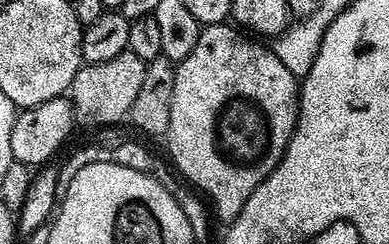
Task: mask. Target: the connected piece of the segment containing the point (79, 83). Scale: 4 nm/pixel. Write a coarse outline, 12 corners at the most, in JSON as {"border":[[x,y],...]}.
{"border":[[131,50],[79,67],[75,117],[111,126],[128,117],[147,63]]}

